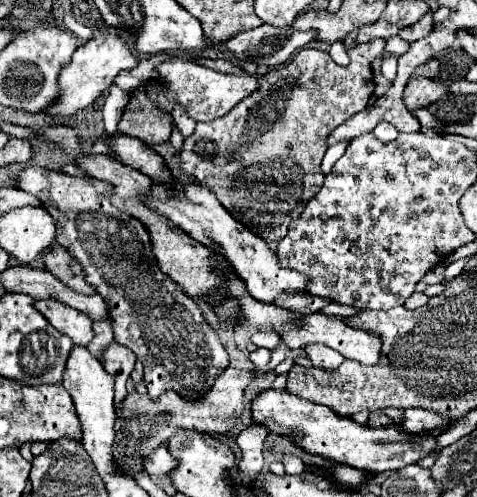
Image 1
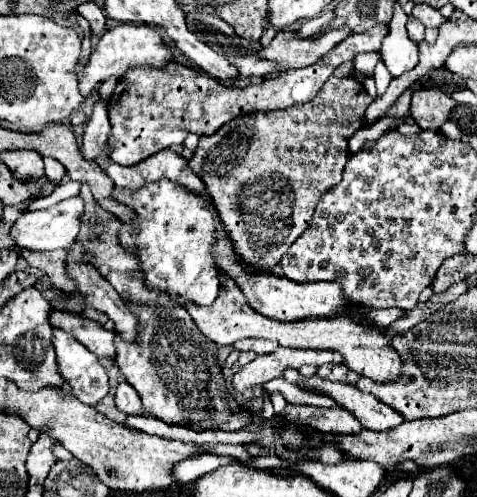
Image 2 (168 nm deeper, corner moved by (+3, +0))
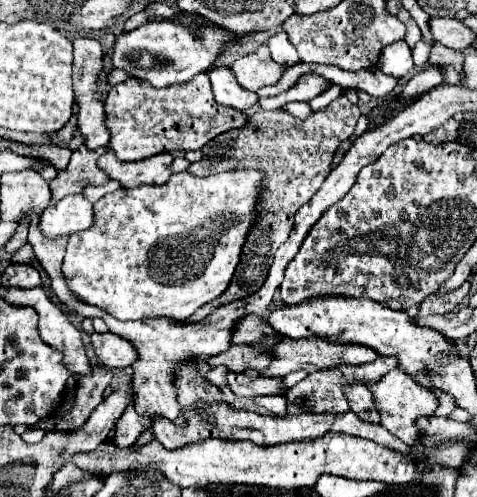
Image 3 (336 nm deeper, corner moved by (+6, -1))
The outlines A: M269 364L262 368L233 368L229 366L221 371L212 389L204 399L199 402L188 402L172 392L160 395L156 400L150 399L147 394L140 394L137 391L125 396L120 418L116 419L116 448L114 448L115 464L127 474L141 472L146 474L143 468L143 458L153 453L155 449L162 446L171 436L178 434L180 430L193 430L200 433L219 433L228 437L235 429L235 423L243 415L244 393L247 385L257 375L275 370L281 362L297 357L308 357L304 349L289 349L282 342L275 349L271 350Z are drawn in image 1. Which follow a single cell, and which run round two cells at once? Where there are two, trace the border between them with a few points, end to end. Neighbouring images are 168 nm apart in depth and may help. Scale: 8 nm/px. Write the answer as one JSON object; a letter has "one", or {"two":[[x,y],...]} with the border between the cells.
{"A":"one"}

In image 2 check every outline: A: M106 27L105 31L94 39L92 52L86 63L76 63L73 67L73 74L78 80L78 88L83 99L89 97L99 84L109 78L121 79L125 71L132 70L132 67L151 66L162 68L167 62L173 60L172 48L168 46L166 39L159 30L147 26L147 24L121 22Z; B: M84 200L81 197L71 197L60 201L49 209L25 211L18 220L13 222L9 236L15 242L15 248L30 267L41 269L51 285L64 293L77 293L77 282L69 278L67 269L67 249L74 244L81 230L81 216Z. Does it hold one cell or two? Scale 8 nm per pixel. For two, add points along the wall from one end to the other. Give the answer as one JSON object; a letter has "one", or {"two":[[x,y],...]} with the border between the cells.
{"A":"one","B":{"two":[[19,250],[42,251],[55,248],[66,250]]}}

